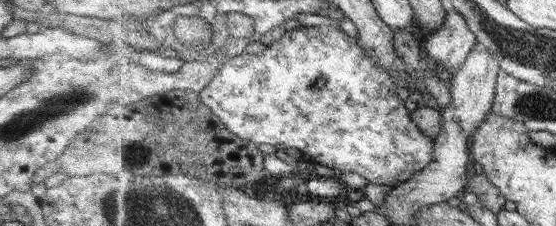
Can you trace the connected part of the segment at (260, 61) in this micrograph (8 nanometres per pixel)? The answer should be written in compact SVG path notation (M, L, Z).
M301 25L295 30L287 30L278 41L268 45L261 55L245 52L224 62L213 82L199 95L203 103L238 137L257 145L269 144L281 151L287 152L289 149L297 149L306 158L333 170L355 172L367 178L370 183L397 187L400 183L406 182L417 173L425 170L432 161L434 140L431 140L424 133L425 131L419 129L419 126L413 122L412 115L407 111L407 107L396 97L393 79L383 69L377 68L377 61L357 43L355 37L349 37L342 29L337 29L337 27L329 27L329 25L307 27Z

